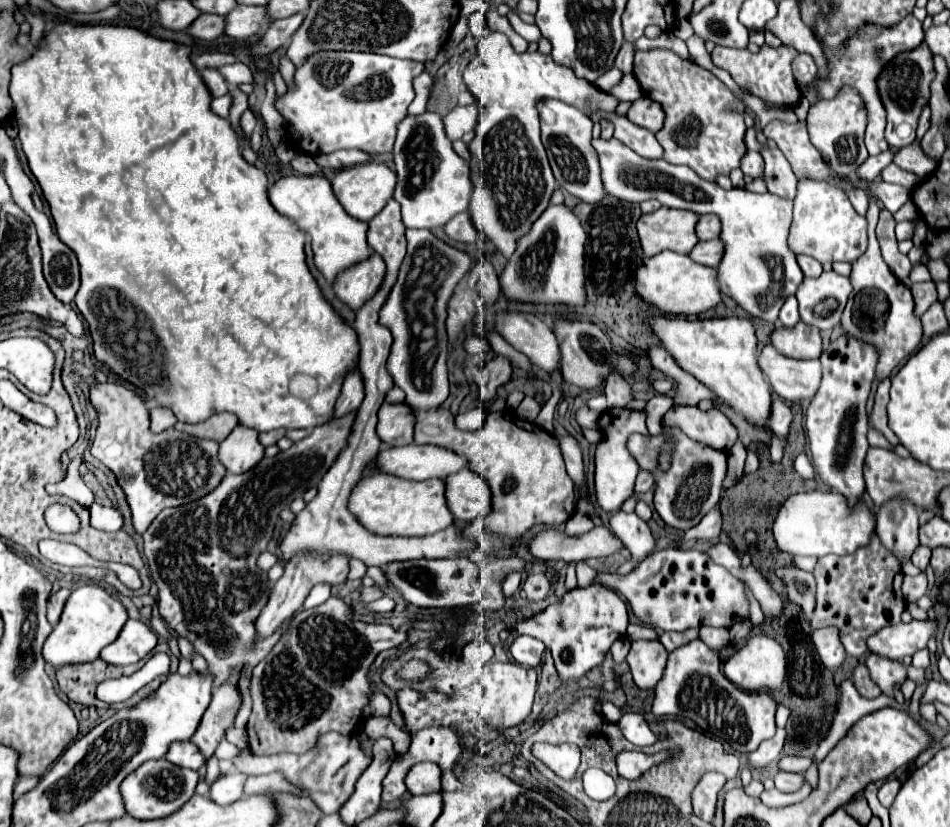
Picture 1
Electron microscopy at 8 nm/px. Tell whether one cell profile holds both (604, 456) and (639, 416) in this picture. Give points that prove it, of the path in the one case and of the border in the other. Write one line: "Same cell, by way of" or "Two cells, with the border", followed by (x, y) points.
Same cell, by way of (613, 449)

